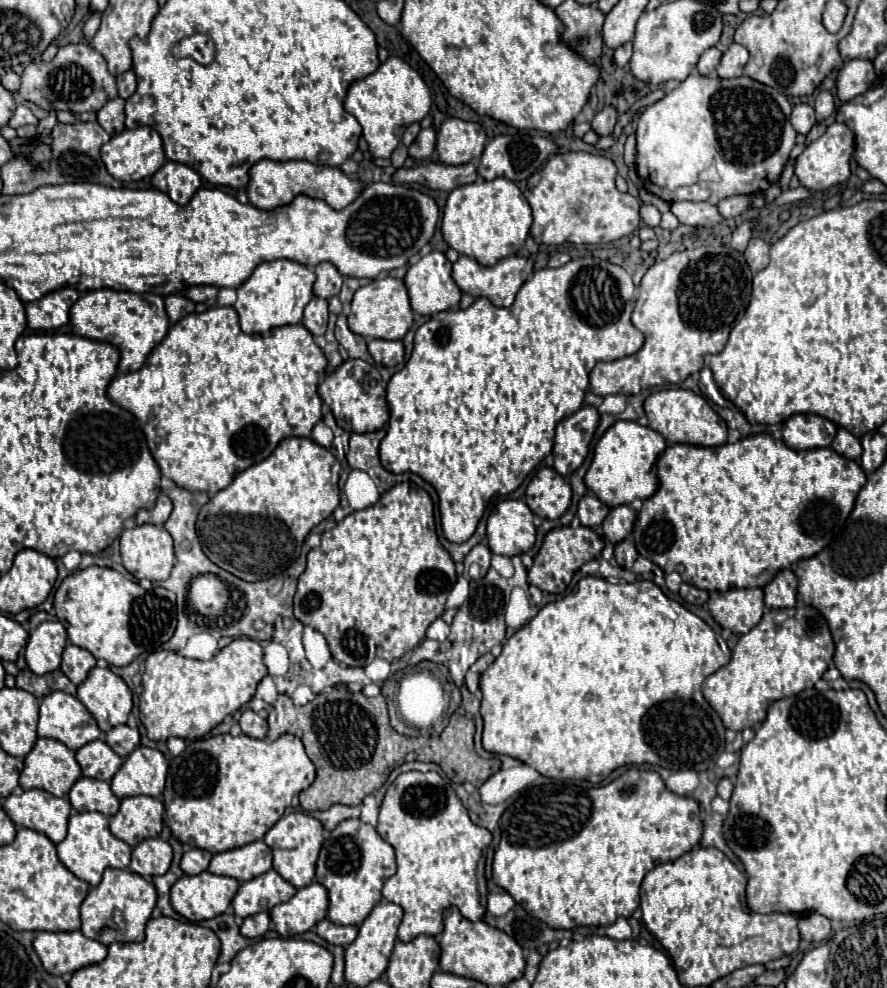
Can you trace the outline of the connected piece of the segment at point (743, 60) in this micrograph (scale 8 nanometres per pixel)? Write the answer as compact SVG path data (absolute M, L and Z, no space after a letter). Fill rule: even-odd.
M729 44L729 48L723 52L721 56L721 62L717 66L717 74L721 78L737 78L737 76L743 76L743 68L747 64L747 58L749 58L749 52L739 46L739 44Z

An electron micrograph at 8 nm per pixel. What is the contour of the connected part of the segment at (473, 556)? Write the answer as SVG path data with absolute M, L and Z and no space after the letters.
M485 544L473 546L471 552L465 556L465 576L467 576L467 570L469 570L469 566L473 562L477 562L481 566L481 576L485 576L487 570L489 570L489 560L491 560L491 552L489 552L489 548Z

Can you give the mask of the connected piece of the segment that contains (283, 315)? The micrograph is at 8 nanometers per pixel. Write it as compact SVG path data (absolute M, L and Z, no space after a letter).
M273 260L273 262L261 262L253 274L237 288L237 302L233 304L233 308L239 314L239 324L241 330L245 334L259 334L259 332L267 332L271 328L277 326L287 326L287 324L299 324L303 318L303 306L307 306L307 302L313 298L311 290L313 290L313 282L315 282L315 274L293 260Z

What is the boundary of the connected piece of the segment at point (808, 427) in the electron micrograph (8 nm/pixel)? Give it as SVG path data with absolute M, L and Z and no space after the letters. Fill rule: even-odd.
M793 414L783 424L783 442L793 450L825 448L835 434L837 426L817 414Z

